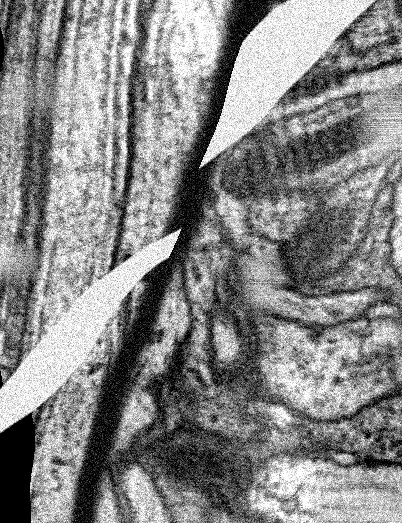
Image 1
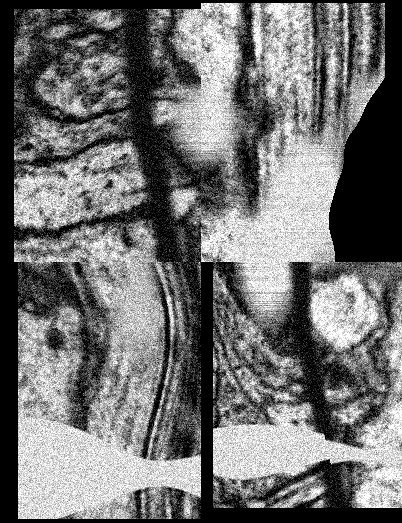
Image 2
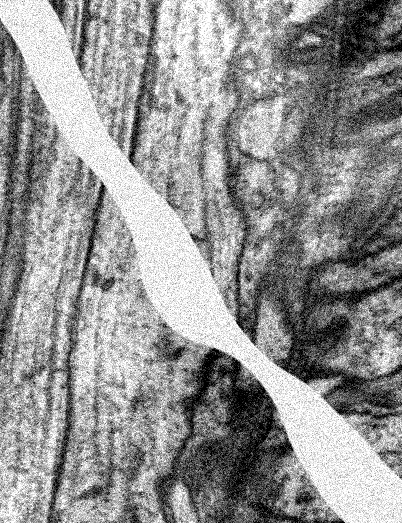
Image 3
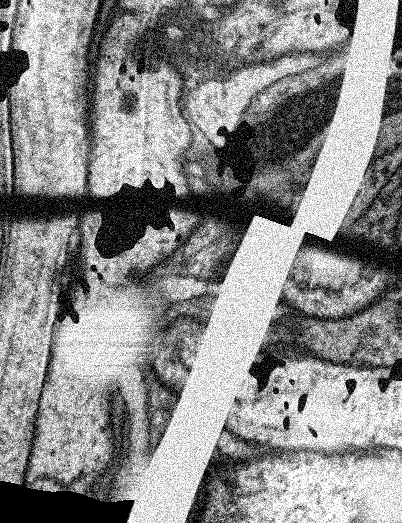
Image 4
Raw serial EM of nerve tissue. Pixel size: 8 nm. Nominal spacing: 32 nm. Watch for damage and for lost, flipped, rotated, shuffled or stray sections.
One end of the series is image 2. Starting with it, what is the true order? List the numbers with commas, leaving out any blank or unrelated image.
2, 4, 1, 3

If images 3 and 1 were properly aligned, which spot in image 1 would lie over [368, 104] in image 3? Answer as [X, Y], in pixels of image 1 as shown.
[327, 130]

